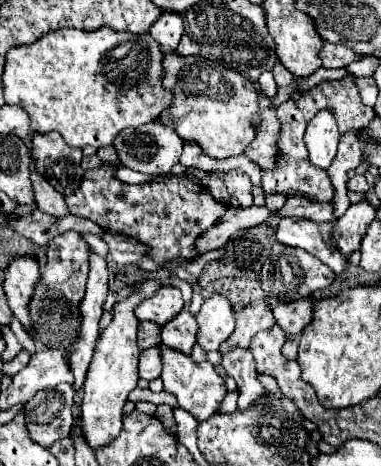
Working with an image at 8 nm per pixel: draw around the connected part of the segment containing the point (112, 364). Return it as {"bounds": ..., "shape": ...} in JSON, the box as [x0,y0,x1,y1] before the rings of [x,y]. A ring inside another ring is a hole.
{"bounds":[80,280,162,450],"shape":[[[144,280],[138,282],[138,292],[130,298],[118,302],[114,306],[114,318],[104,330],[104,334],[96,342],[96,352],[90,362],[86,382],[84,382],[84,400],[82,400],[82,412],[80,412],[80,428],[84,434],[84,440],[92,450],[98,450],[102,446],[108,446],[122,428],[122,408],[128,400],[128,394],[136,388],[138,382],[138,346],[136,346],[136,328],[138,318],[134,316],[134,308],[148,296],[152,296],[162,286],[160,280]]]}

